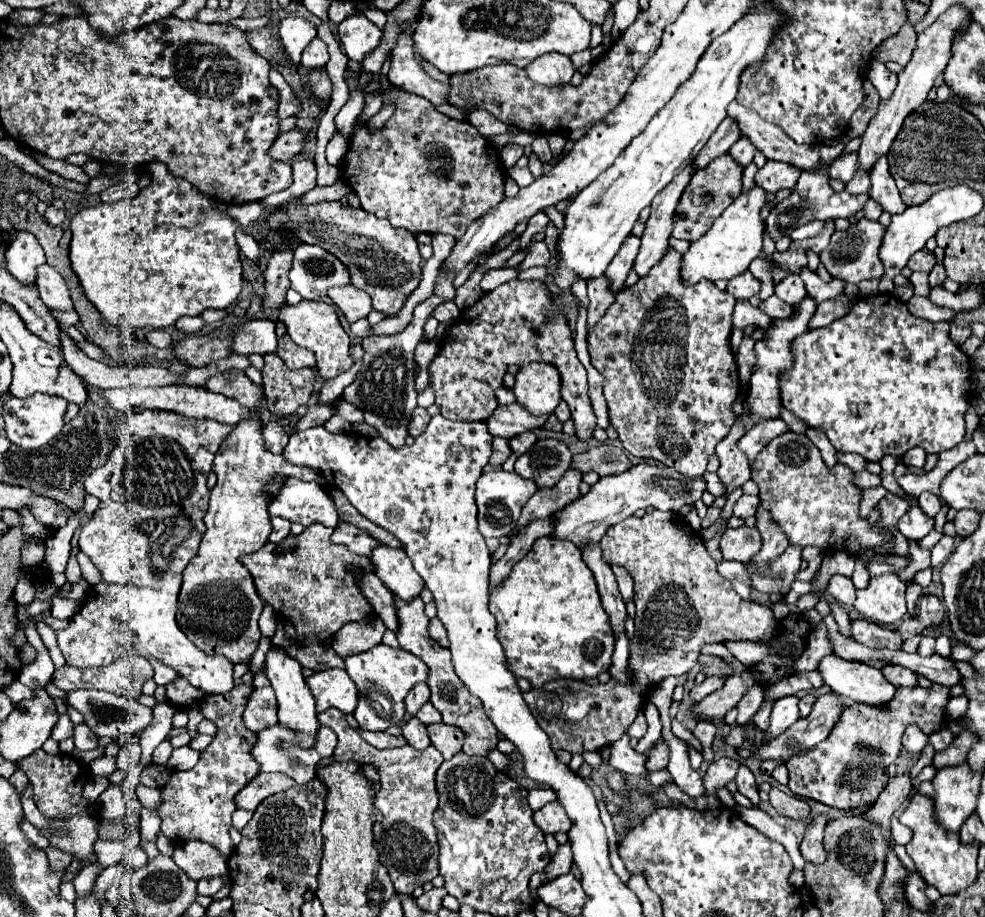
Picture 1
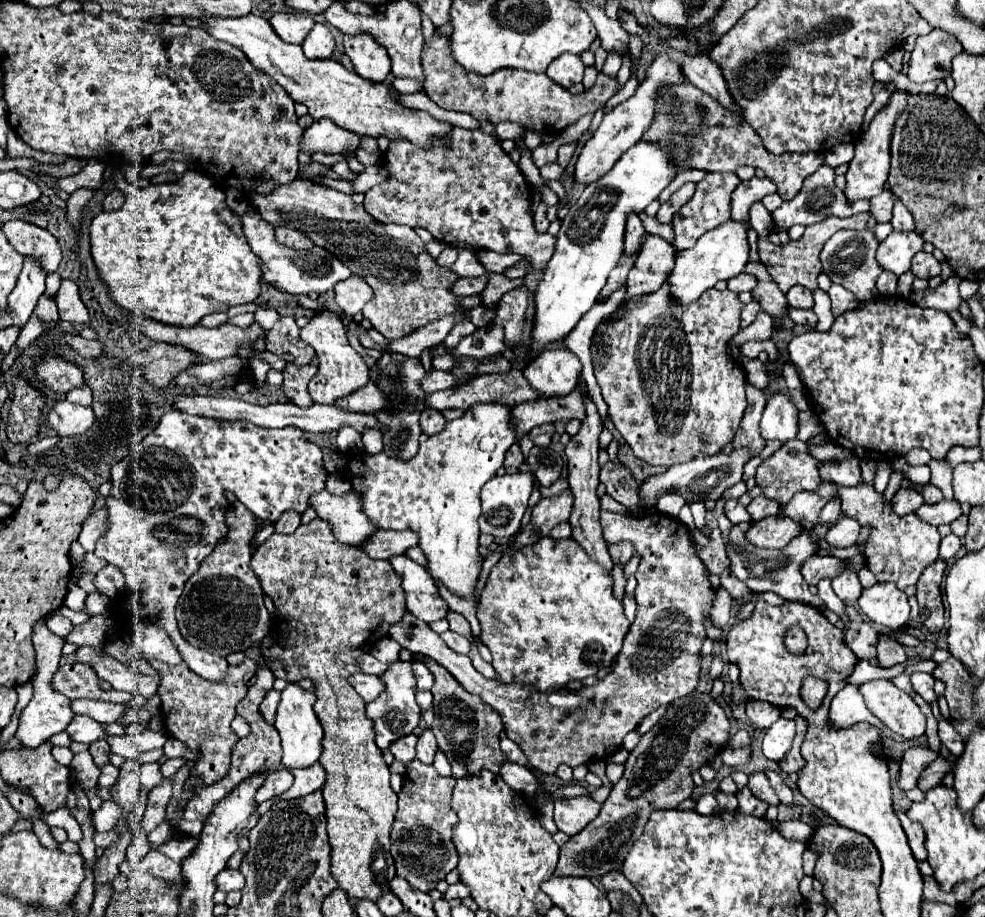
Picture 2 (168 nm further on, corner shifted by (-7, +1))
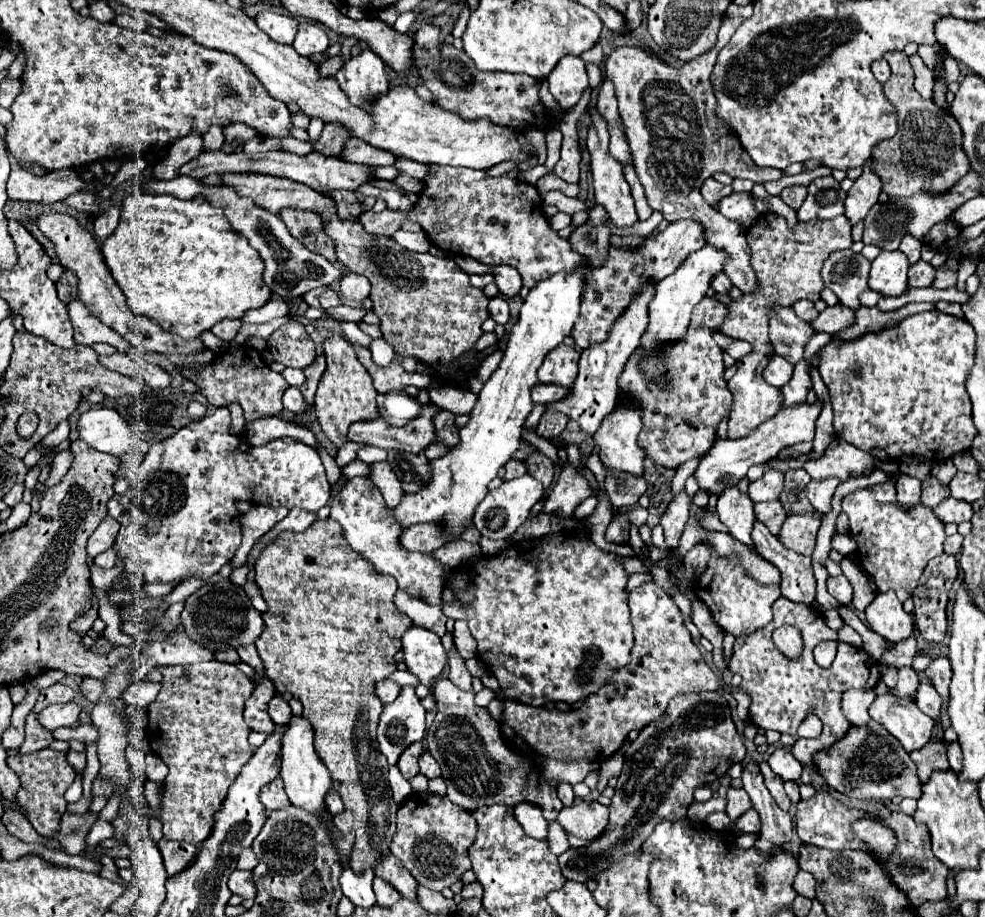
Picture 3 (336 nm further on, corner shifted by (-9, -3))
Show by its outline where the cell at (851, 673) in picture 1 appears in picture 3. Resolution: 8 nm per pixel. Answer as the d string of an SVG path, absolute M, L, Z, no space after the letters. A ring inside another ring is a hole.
M877 695L869 707L869 715L897 737L907 753L921 749L931 739L935 725L913 699L901 699L897 695Z

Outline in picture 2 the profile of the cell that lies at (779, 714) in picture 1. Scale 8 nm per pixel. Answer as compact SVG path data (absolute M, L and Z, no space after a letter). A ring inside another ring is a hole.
M779 717L779 721L773 723L763 737L763 755L775 763L781 761L791 749L793 737L795 737L795 721Z

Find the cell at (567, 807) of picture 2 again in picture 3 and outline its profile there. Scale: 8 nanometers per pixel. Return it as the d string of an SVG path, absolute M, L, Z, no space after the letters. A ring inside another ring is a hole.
M579 801L571 807L563 807L557 815L561 827L579 839L593 841L605 829L609 819L609 807L599 801Z

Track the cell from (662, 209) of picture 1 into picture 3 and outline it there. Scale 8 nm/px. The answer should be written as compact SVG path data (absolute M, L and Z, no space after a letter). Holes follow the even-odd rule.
M645 281L641 291L637 295L633 295L629 307L617 317L617 321L613 323L609 337L605 341L599 343L591 343L585 351L581 351L581 361L579 361L579 375L569 391L569 395L557 403L549 403L547 411L559 411L563 415L567 415L569 419L577 421L581 425L581 429L587 435L593 435L597 431L597 427L601 425L603 417L609 415L609 411L613 411L615 401L617 401L617 377L621 375L629 355L633 353L633 349L639 347L641 335L647 329L649 323L649 303L653 299L657 281Z

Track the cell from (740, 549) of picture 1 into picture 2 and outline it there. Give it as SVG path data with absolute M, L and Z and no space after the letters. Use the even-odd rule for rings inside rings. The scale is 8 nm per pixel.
M777 515L777 517L755 521L753 527L745 535L757 547L783 549L791 539L795 539L795 535L801 535L801 531L803 527L795 519Z

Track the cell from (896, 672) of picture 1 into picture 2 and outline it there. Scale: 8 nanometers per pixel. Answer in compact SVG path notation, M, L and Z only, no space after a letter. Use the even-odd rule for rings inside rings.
M913 673L911 675L911 685L913 689L927 701L927 703L935 703L937 697L933 693L933 675L931 673Z

